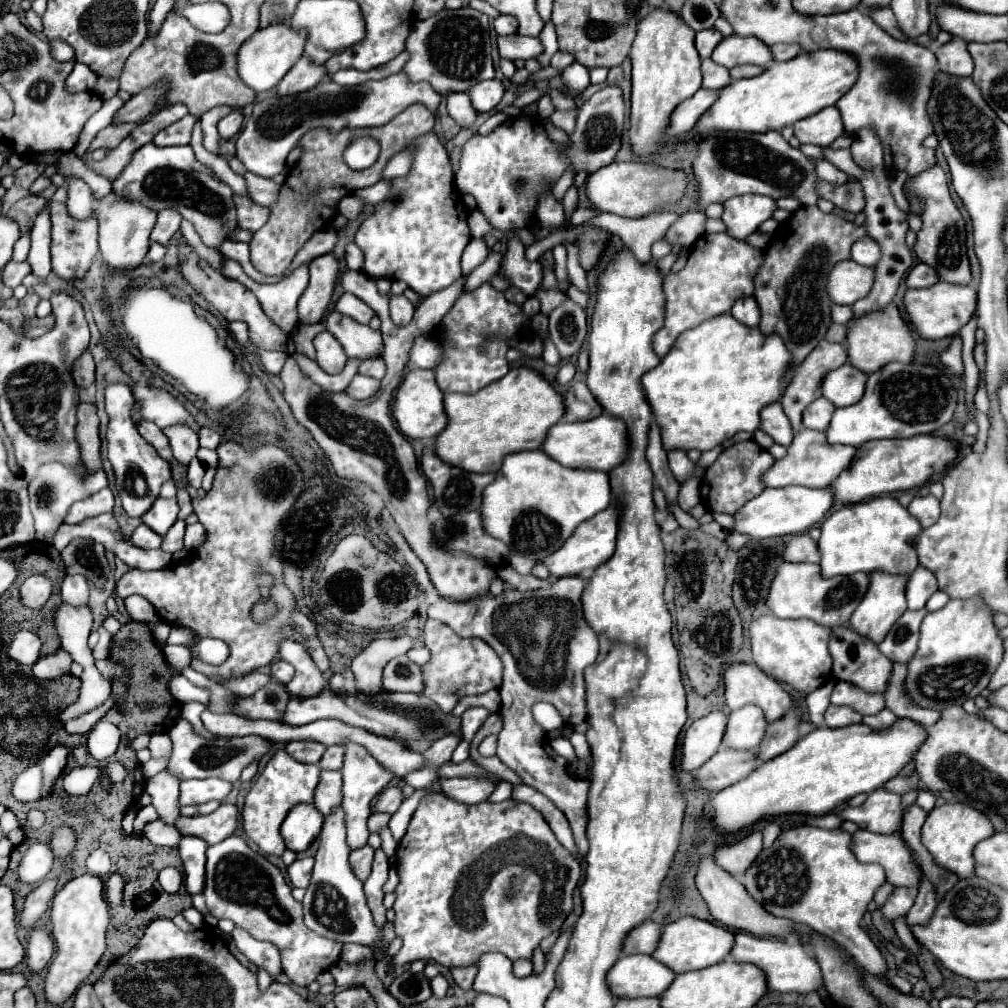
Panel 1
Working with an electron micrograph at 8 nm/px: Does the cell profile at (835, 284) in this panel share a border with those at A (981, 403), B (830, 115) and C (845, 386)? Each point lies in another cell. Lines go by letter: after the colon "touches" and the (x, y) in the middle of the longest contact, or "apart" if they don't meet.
A: apart
B: apart
C: apart

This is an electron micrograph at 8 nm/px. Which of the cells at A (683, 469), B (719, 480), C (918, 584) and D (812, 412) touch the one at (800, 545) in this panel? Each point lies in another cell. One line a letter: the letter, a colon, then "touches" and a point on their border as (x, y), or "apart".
A: apart
B: apart
C: apart
D: apart

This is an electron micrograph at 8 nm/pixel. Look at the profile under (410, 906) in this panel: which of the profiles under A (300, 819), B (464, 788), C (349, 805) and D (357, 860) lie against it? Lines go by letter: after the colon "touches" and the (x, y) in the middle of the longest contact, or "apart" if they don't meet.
A: apart
B: touches (460, 801)
C: apart
D: apart

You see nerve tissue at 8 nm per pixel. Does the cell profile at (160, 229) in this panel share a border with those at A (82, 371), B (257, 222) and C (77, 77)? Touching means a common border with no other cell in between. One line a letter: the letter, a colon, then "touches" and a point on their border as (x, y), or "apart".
A: apart
B: apart
C: apart

